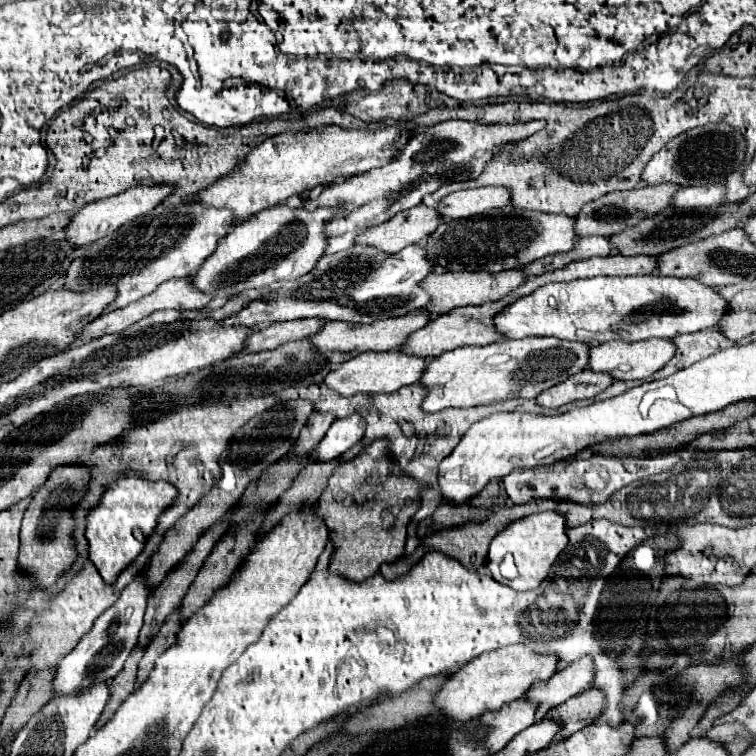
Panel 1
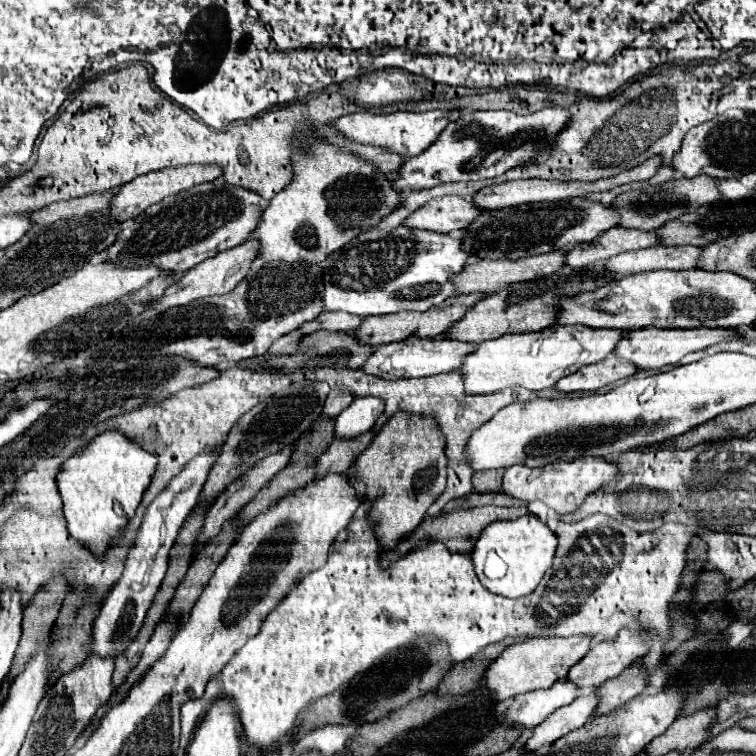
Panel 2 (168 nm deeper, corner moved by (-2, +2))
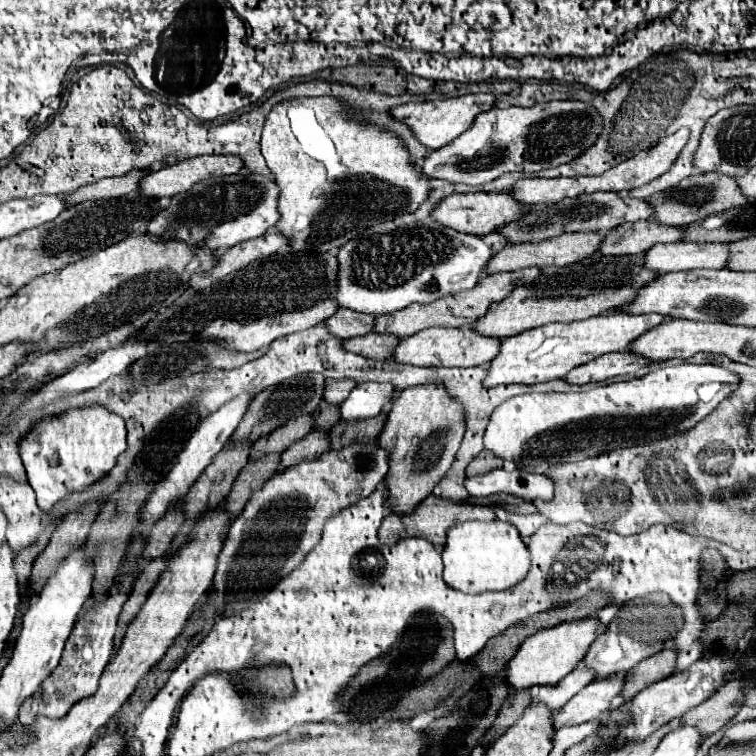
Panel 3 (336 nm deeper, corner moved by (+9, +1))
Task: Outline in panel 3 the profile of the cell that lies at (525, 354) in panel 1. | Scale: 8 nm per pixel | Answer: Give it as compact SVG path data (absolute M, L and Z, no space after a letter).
M597 315L583 321L571 323L549 323L547 327L535 327L523 331L521 335L505 337L501 341L501 351L497 359L485 369L487 375L483 379L483 387L497 387L503 383L521 383L521 385L535 385L541 381L563 379L573 367L589 363L599 355L613 353L613 351L627 351L629 343L639 337L641 333L657 327L667 317L663 315Z

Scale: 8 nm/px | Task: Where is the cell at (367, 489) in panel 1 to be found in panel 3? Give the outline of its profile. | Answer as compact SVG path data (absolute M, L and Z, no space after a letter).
M419 385L399 393L393 399L385 429L377 437L377 447L391 453L389 471L385 475L385 485L389 489L387 499L409 499L409 507L417 507L425 501L449 471L463 431L463 407L445 393L443 385Z

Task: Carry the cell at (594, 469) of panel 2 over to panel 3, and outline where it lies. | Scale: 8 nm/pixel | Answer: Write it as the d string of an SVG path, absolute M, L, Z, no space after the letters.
M501 467L485 475L465 479L465 487L471 497L489 497L495 493L517 495L525 501L551 501L555 483L543 473L529 471L527 467Z

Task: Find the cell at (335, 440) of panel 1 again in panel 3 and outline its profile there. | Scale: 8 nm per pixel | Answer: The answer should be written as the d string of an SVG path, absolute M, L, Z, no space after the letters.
M359 383L341 403L343 421L361 421L381 413L381 407L393 399L393 385L389 383Z

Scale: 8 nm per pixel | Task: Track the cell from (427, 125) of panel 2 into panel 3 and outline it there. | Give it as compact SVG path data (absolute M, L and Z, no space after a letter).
M473 93L473 95L463 95L463 97L455 97L455 99L445 99L445 101L399 105L399 107L393 107L389 111L389 115L395 117L397 121L403 121L417 135L417 139L421 139L421 143L425 143L425 147L431 151L431 149L439 149L439 147L451 143L455 137L459 137L465 129L469 129L475 115L481 111L489 111L493 107L493 103L495 103L493 95Z

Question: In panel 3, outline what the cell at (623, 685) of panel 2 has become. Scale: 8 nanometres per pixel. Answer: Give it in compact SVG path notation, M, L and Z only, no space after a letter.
M663 649L663 651L647 657L647 659L643 659L631 671L627 671L621 697L631 699L643 687L653 685L653 683L669 677L673 673L673 669L675 669L675 651L671 651L671 649Z

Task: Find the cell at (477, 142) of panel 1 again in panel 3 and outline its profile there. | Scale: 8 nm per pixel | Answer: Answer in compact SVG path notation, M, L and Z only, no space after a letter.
M549 101L535 107L489 109L473 121L469 131L461 133L453 143L425 155L421 171L429 179L445 179L449 183L481 185L509 171L537 173L557 167L579 157L591 147L601 133L601 117L581 101Z

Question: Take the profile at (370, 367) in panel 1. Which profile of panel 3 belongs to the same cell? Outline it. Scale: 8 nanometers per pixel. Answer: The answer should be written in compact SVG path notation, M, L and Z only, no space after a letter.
M431 327L401 339L399 345L393 349L391 359L397 363L409 363L417 367L473 367L489 363L497 353L499 353L499 339L495 337L483 337L469 327L461 329Z

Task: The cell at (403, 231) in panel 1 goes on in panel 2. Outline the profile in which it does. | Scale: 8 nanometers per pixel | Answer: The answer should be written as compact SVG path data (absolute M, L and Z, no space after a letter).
M442 196L418 208L406 220L406 226L436 232L454 232L466 230L480 214L482 208L472 200L466 200L462 196Z

